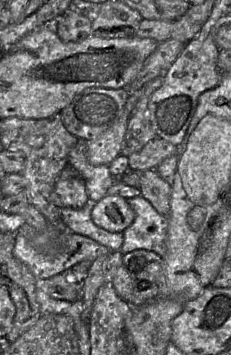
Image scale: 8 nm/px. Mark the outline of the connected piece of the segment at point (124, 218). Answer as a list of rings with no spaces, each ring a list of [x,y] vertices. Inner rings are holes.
[[[106,195],[96,202],[91,212],[95,225],[110,232],[123,232],[131,225],[135,212],[121,196]]]

